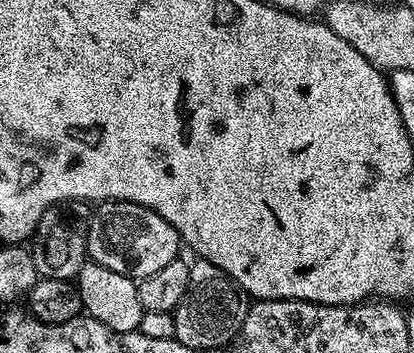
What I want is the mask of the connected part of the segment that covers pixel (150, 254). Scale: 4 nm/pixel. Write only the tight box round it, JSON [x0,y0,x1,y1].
[87,202,183,280]

